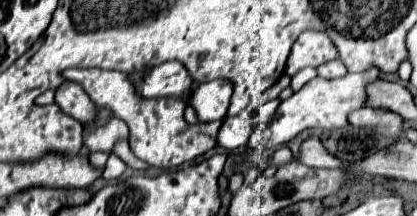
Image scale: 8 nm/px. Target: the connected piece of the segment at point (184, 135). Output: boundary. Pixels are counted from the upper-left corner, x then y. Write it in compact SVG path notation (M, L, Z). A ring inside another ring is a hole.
M82 68L82 70L66 70L64 78L70 82L80 84L86 94L92 98L92 102L98 108L108 108L116 118L122 118L128 124L130 130L130 150L136 158L148 162L156 168L174 168L184 162L196 160L198 156L204 156L216 146L216 136L222 126L222 120L216 122L198 122L194 126L188 126L184 122L183 112L186 108L186 100L178 96L166 96L166 98L150 98L142 100L132 92L132 84L128 76L122 72L108 72L98 68Z

